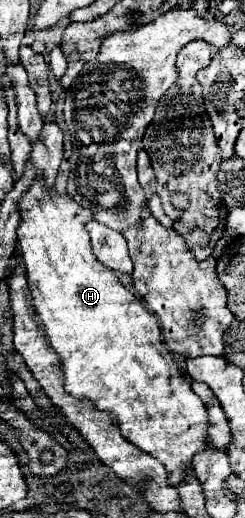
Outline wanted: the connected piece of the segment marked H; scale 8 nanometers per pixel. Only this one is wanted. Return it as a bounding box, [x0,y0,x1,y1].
[16,172,208,486]

